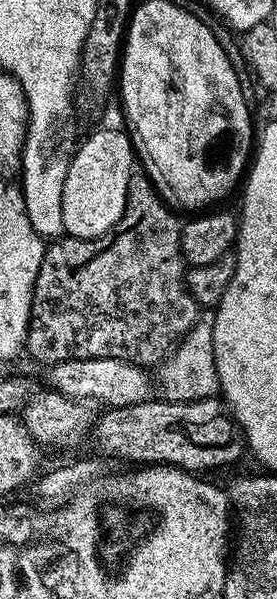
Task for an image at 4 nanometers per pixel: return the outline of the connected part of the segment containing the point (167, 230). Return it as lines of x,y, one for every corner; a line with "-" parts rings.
134,172
128,180
124,214
107,234
98,239
62,236
51,241
30,296
30,323
24,343
28,354
30,350
36,361
45,364
73,358
119,358
150,368
161,362
200,317
198,302
184,281
183,223
177,216
145,173

